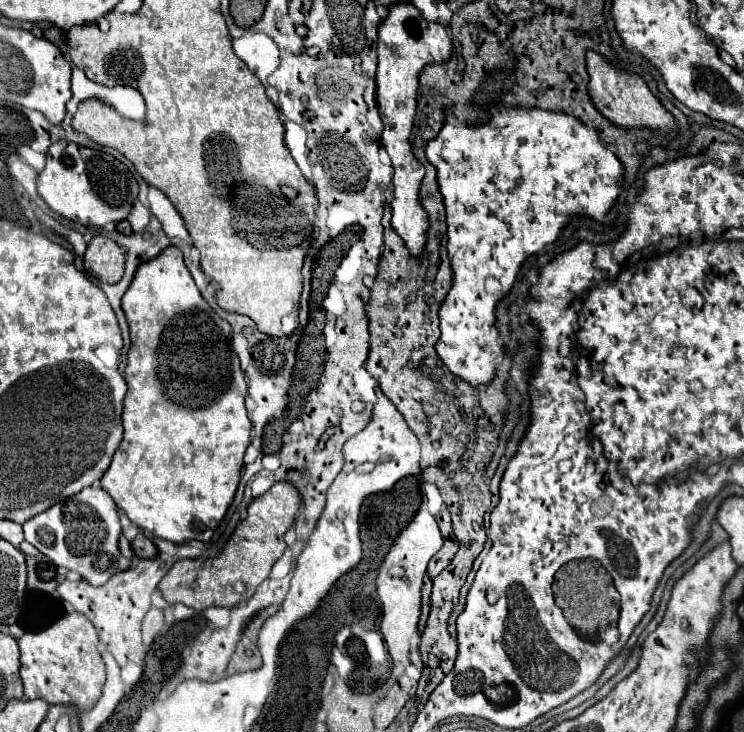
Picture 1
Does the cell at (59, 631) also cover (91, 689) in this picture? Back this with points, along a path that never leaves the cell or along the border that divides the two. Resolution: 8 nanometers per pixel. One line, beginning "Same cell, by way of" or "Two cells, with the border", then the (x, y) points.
Same cell, by way of (62, 652)

